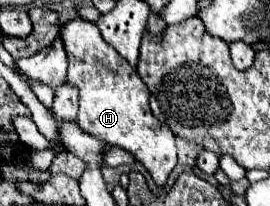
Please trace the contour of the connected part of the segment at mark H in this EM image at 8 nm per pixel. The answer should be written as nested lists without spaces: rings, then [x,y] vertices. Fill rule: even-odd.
[[[75,17],[61,25],[59,37],[69,61],[67,83],[79,89],[77,125],[85,133],[93,133],[93,137],[125,149],[135,161],[143,163],[157,187],[163,187],[177,165],[177,149],[171,129],[159,123],[149,109],[147,85],[143,85],[137,71],[103,41],[95,23]]]

